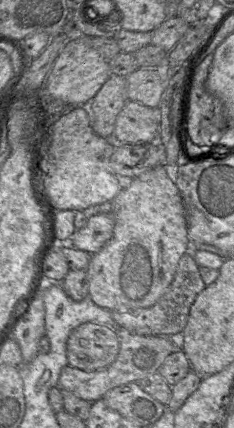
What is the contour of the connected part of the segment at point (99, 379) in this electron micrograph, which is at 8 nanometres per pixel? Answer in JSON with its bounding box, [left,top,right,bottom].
[58,328,179,403]

